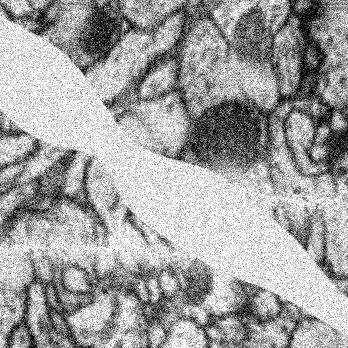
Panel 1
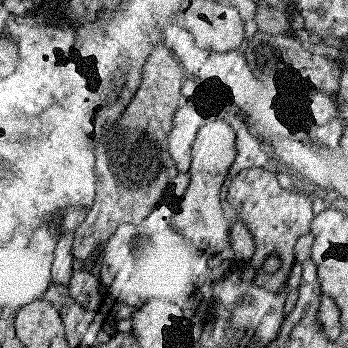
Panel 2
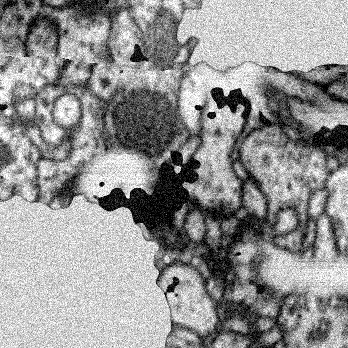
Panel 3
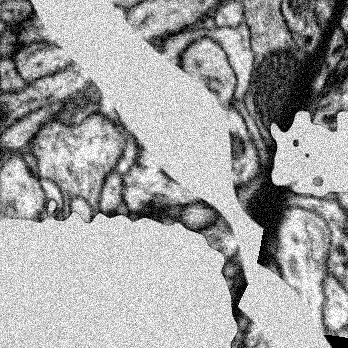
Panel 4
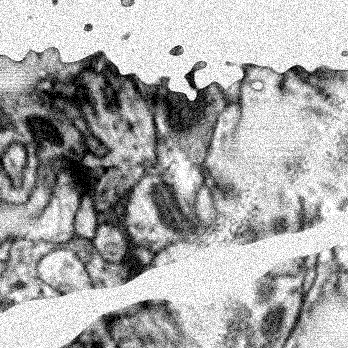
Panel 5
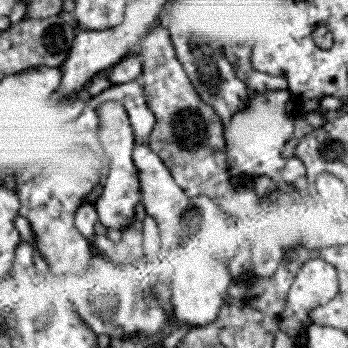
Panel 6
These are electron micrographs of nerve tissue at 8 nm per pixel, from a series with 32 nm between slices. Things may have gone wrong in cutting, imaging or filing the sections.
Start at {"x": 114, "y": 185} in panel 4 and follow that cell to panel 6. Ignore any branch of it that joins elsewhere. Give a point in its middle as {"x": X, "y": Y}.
{"x": 87, "y": 217}

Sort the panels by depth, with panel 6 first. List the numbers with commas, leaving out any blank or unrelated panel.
6, 5, 2, 3, 1, 4

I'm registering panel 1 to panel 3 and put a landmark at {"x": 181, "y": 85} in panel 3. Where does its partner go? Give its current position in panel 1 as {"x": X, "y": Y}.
{"x": 183, "y": 109}

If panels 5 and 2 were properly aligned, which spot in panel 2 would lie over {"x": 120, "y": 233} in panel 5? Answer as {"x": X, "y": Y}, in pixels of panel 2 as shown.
{"x": 96, "y": 281}

